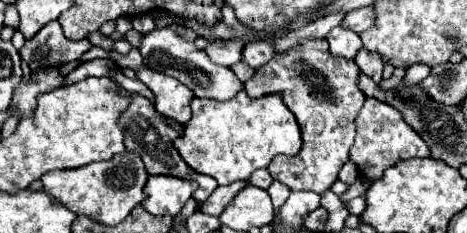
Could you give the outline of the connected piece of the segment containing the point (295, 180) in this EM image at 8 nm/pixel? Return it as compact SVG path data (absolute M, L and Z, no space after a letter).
M315 39L315 41L303 43L301 47L293 47L287 53L277 53L269 63L259 67L249 81L245 81L245 93L251 99L279 93L283 97L283 103L297 117L297 123L299 123L301 135L303 135L303 147L301 147L299 155L293 157L277 155L267 168L273 179L281 181L291 191L313 191L317 195L323 195L327 189L331 189L331 185L337 181L339 169L349 161L349 149L355 139L355 123L353 121L365 103L365 95L355 85L357 77L359 77L359 67L349 59L331 57L327 49L329 47L327 47L325 39Z

